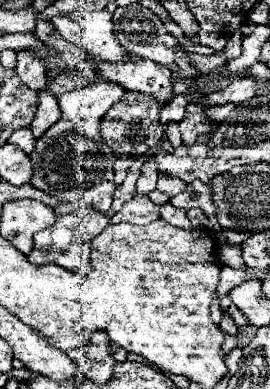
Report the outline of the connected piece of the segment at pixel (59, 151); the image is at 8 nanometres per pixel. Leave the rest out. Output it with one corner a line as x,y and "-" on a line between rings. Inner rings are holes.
96,81
94,85
82,85
70,93
64,93
58,97
58,105
62,109
62,119
52,125
38,141
34,151
30,153
30,159
34,163
34,177
30,185
36,185
38,189
62,199
76,203
80,207
96,209
106,213
112,203
112,193
116,189
114,185
114,173
100,173
104,165
100,165
100,155
112,157
112,151
100,137
100,119
106,115
106,111
124,95
126,91
120,89
120,85
114,85
112,81

